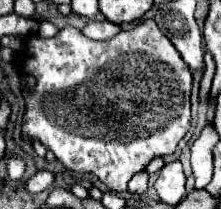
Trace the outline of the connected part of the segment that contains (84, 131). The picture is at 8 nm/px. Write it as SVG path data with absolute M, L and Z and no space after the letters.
M143 20L131 30L121 30L117 36L97 42L83 36L77 28L67 26L53 38L39 38L29 34L25 38L25 52L19 52L19 72L33 74L37 86L25 94L27 112L23 136L37 138L49 148L65 168L75 172L95 174L111 192L125 192L133 174L157 158L173 154L179 140L191 124L189 96L191 96L191 70L167 36L159 30L155 20Z

